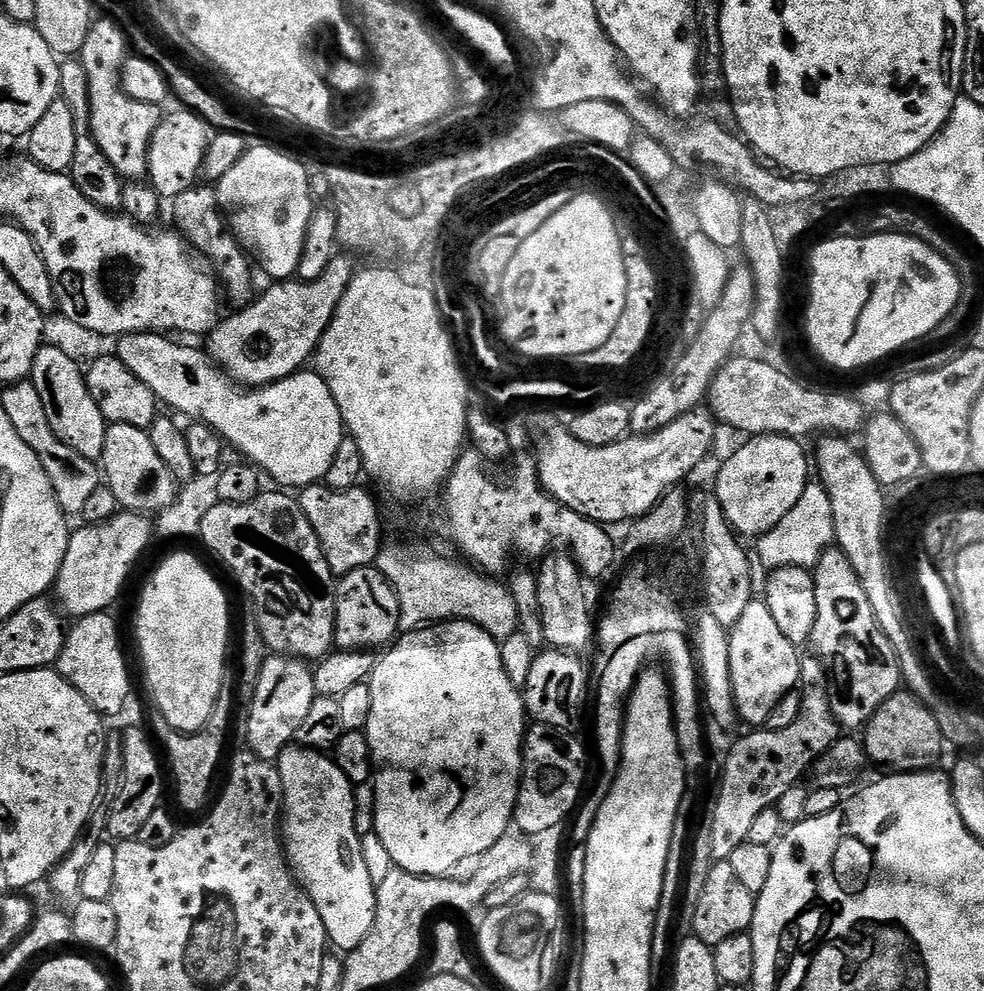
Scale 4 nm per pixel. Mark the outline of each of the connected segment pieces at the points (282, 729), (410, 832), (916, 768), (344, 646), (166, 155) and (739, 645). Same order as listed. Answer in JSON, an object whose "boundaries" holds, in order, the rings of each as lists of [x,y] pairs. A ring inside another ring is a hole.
{"boundaries":[[[[269,655],[258,674],[256,689],[250,698],[252,709],[248,712],[247,747],[263,760],[279,760],[282,750],[295,741],[298,726],[302,726],[316,698],[312,668],[305,661],[291,656]]],[[[446,620],[431,626],[417,628],[415,632],[405,632],[377,659],[370,679],[367,681],[372,705],[366,735],[372,751],[374,765],[374,787],[376,790],[376,836],[382,838],[382,846],[390,854],[393,865],[415,876],[449,875],[448,868],[463,860],[475,861],[498,838],[509,831],[514,820],[516,799],[520,793],[520,773],[524,771],[524,733],[526,731],[526,709],[521,689],[506,678],[502,666],[500,644],[493,636],[486,634],[469,620]]],[[[908,690],[894,693],[870,718],[863,729],[862,743],[873,765],[881,764],[884,770],[898,772],[923,772],[944,752],[946,737],[940,728],[938,715],[927,708],[923,699]]],[[[379,567],[359,568],[339,577],[336,585],[337,649],[345,652],[380,650],[391,645],[399,632],[398,594],[394,594],[394,586],[382,575]]],[[[187,110],[172,112],[163,117],[154,130],[154,138],[148,151],[148,174],[152,189],[161,198],[175,198],[187,188],[193,187],[201,179],[200,167],[204,165],[204,155],[210,139],[210,125],[198,114]]],[[[760,598],[752,599],[742,618],[738,618],[736,625],[730,629],[728,645],[737,717],[752,724],[748,726],[767,725],[774,706],[778,706],[784,695],[801,683],[801,653],[796,653],[799,652],[797,645],[792,644],[786,634],[782,634],[778,622],[774,622],[770,606]]]]}

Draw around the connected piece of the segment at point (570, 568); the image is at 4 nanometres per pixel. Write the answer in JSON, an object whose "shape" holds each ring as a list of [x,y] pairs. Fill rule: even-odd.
{"shape":[[[553,550],[538,564],[538,599],[542,605],[542,630],[545,641],[553,649],[584,654],[594,644],[594,616],[588,609],[588,596],[584,593],[585,577],[572,553]],[[552,643],[552,644],[551,644]]]}

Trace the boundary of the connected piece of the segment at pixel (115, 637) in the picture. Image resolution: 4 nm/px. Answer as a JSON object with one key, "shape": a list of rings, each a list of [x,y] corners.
{"shape":[[[106,611],[79,617],[73,623],[76,625],[73,628],[71,625],[67,629],[62,654],[56,659],[54,665],[60,677],[70,682],[70,686],[74,686],[78,694],[82,694],[82,698],[86,698],[86,702],[90,702],[90,706],[105,718],[118,715],[127,706],[128,699],[132,696],[132,680],[128,677],[128,660],[124,657],[123,646],[120,645],[120,628],[116,625],[116,620],[112,615],[111,611]]]}

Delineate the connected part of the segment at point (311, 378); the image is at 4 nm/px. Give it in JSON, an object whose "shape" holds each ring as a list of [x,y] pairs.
{"shape":[[[135,332],[115,341],[114,354],[124,363],[126,370],[150,386],[161,405],[169,404],[173,413],[181,412],[184,416],[192,416],[188,418],[193,421],[209,424],[221,440],[231,447],[233,444],[244,455],[241,457],[245,461],[255,465],[267,479],[269,476],[270,479],[277,480],[280,483],[277,485],[288,490],[299,490],[308,488],[311,484],[319,484],[327,477],[330,462],[334,462],[334,454],[338,454],[338,448],[346,438],[346,429],[341,411],[338,410],[338,402],[334,402],[330,386],[326,386],[318,373],[314,370],[301,370],[278,382],[267,384],[264,388],[249,388],[231,380],[207,351],[200,349],[199,352],[188,344],[175,344],[172,340],[175,339],[158,332]]]}

